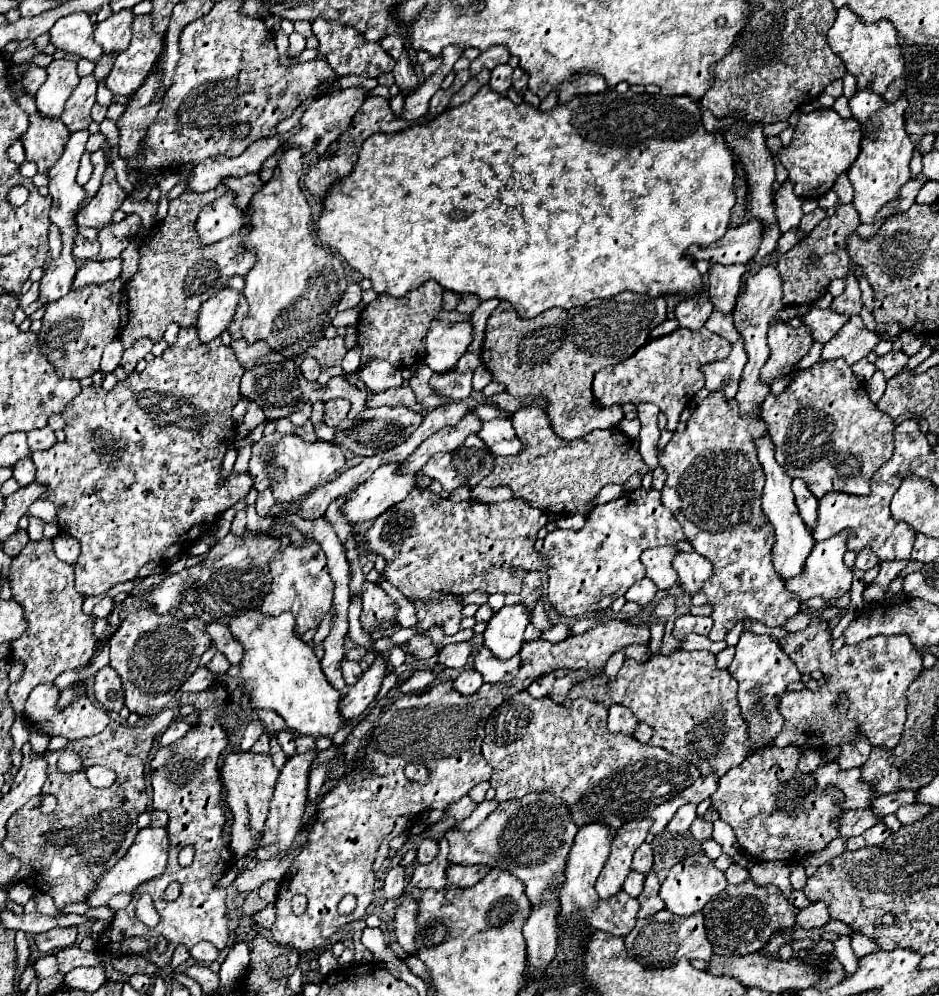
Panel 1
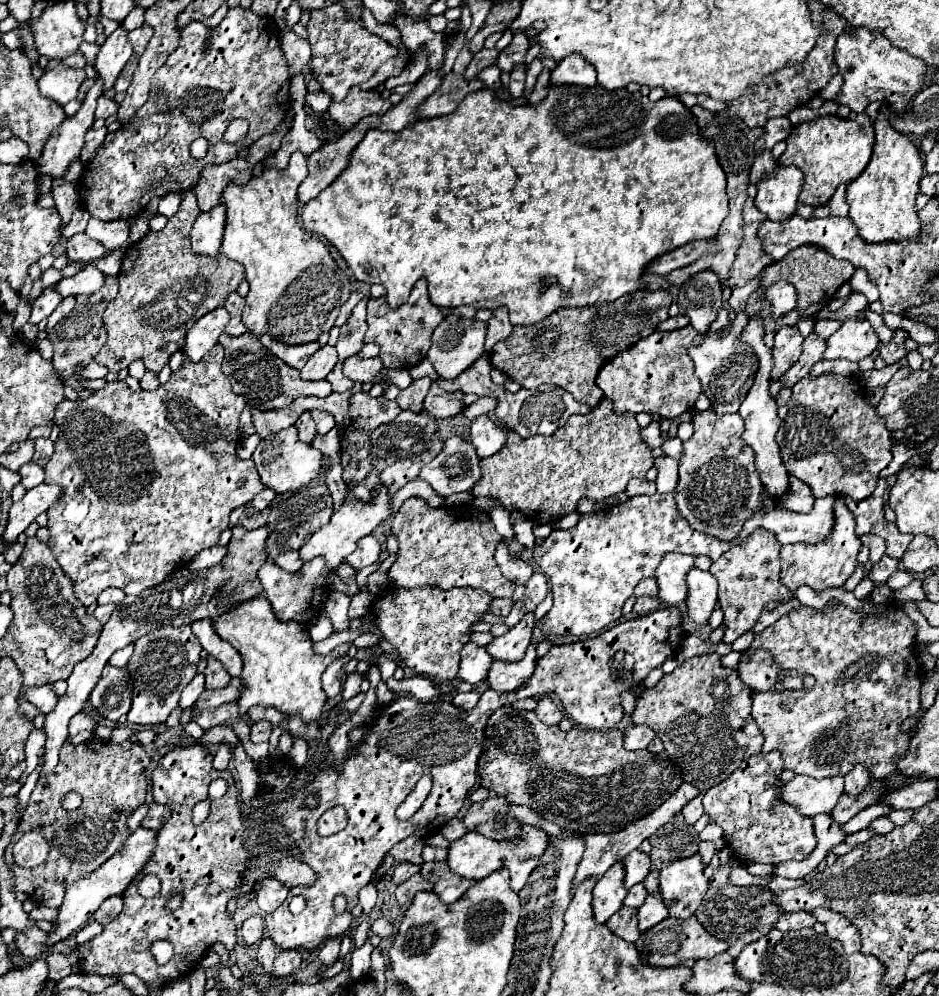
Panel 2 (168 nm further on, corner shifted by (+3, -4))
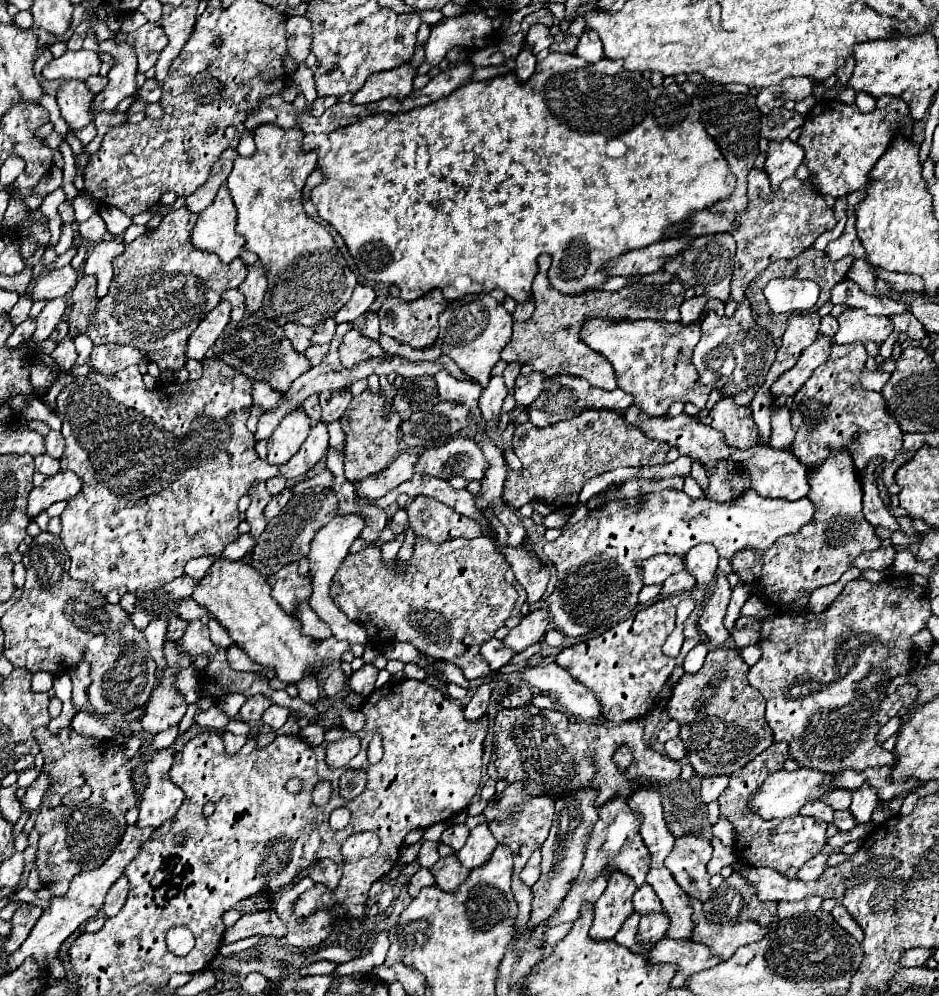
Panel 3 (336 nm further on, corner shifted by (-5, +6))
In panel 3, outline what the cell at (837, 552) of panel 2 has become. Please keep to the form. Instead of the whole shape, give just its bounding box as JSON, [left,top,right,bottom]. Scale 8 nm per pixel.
[759,449,881,607]

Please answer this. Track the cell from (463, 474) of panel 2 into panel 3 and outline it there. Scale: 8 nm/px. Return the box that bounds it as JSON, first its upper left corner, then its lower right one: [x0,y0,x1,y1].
[415,437,489,479]

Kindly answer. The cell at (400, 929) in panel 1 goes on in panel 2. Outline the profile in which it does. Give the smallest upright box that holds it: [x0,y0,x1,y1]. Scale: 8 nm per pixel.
[371,917,395,935]

